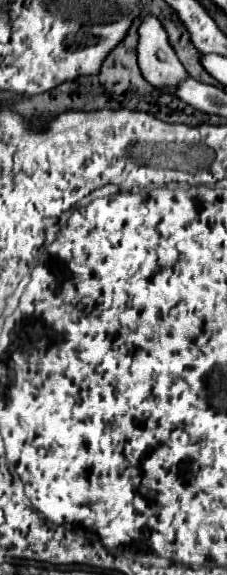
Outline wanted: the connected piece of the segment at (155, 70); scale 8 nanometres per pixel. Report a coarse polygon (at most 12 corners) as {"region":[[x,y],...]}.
{"region":[[155,16],[137,32],[137,60],[149,84],[187,76]]}

